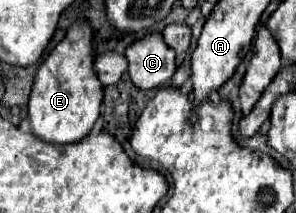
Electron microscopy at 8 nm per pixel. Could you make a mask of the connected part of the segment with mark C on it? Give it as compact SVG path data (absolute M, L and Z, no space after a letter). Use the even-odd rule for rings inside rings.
M151 32L133 42L125 56L129 60L129 78L139 90L159 88L175 74L175 54L165 46L161 32Z

